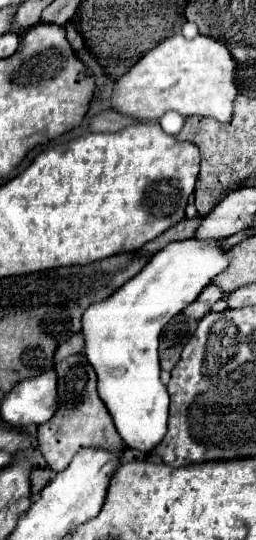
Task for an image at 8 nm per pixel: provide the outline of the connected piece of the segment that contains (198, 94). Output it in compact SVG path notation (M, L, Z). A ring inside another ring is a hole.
M178 33L150 49L118 79L112 109L142 121L156 121L166 111L178 111L182 117L208 115L218 121L230 121L234 115L232 105L238 97L234 73L236 63L224 43L206 35L186 39Z

